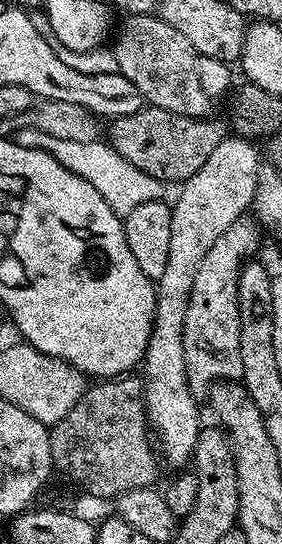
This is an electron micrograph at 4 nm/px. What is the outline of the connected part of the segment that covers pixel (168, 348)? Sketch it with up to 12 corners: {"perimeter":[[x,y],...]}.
{"perimeter":[[234,134],[171,204],[141,361],[162,459],[199,441],[185,316],[205,254],[255,203],[261,152]]}

